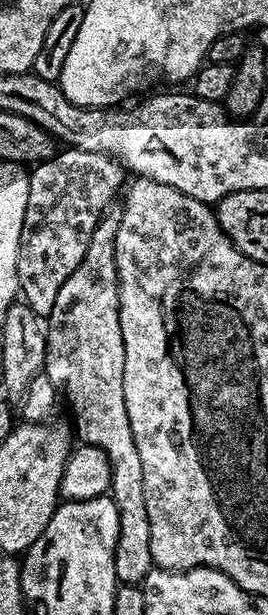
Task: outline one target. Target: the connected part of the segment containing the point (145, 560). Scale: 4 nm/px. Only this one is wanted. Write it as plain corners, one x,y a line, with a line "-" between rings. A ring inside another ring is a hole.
109,209
104,212
103,217
98,221
98,225
94,229
94,233
90,237
90,245
86,249
86,257
82,257
82,265
78,265
78,269
74,269
74,273
70,273
70,277
66,277
62,289
58,289
58,297
54,300
54,309
46,317
46,357
44,358
43,374
50,377
50,381
56,386
57,392
68,402
68,407
72,410
72,419
76,422
76,431
80,434
79,442
90,446
97,446
98,449
105,451
105,455
109,462
112,463
112,486
110,494
114,502
118,505
118,545
114,549
114,573
116,574
117,584
134,583
143,584
144,578
154,570
152,554
150,553
150,517
146,517
146,493
142,485
142,457
138,457
138,445
134,445
134,433
130,433
130,417
126,417
126,397
122,393
122,373
126,365
126,349
122,345
122,321
119,320
118,309
120,302
118,301
118,269
116,268
116,254
114,253
114,245
116,244
116,234
118,233
118,225
120,224
120,211

